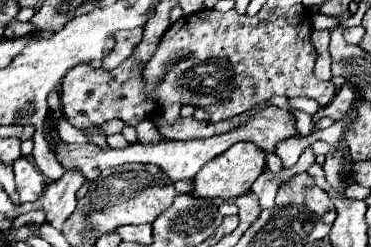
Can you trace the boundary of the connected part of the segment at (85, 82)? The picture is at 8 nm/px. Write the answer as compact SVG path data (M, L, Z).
M129 57L113 71L93 69L91 65L77 65L71 69L61 85L61 111L73 127L83 129L87 125L101 125L109 119L121 119L127 125L137 125L157 113L159 105L153 105L153 101L143 97L141 65L135 65L133 57Z

